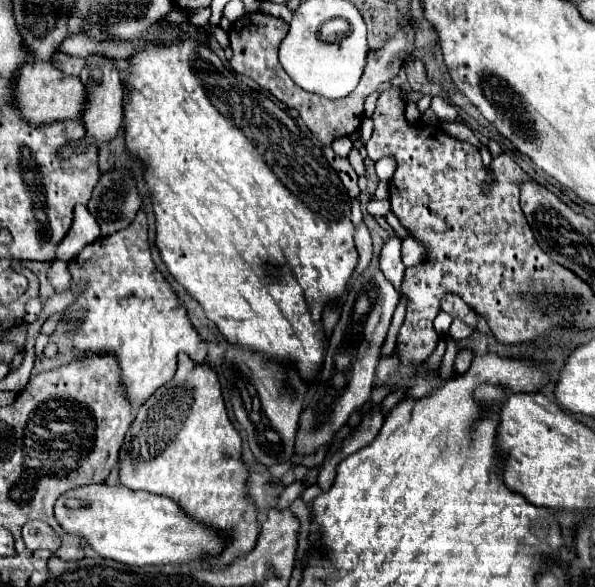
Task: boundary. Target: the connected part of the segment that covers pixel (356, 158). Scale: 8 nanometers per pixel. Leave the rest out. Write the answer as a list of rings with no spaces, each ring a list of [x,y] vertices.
[[[352,147],[352,150],[348,155],[348,160],[358,176],[362,176],[365,174],[364,160],[358,149]]]

